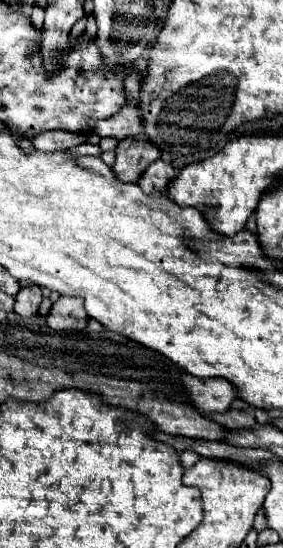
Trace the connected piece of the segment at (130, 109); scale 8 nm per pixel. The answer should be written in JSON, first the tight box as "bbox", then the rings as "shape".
{"bbox":[95,98,141,140],"shape":[[[127,98],[127,106],[117,112],[115,116],[107,118],[107,120],[101,120],[97,122],[97,128],[95,132],[105,138],[105,136],[113,136],[117,140],[123,140],[127,136],[137,136],[141,132],[141,116],[139,116],[139,110],[135,108],[135,102]]]}

